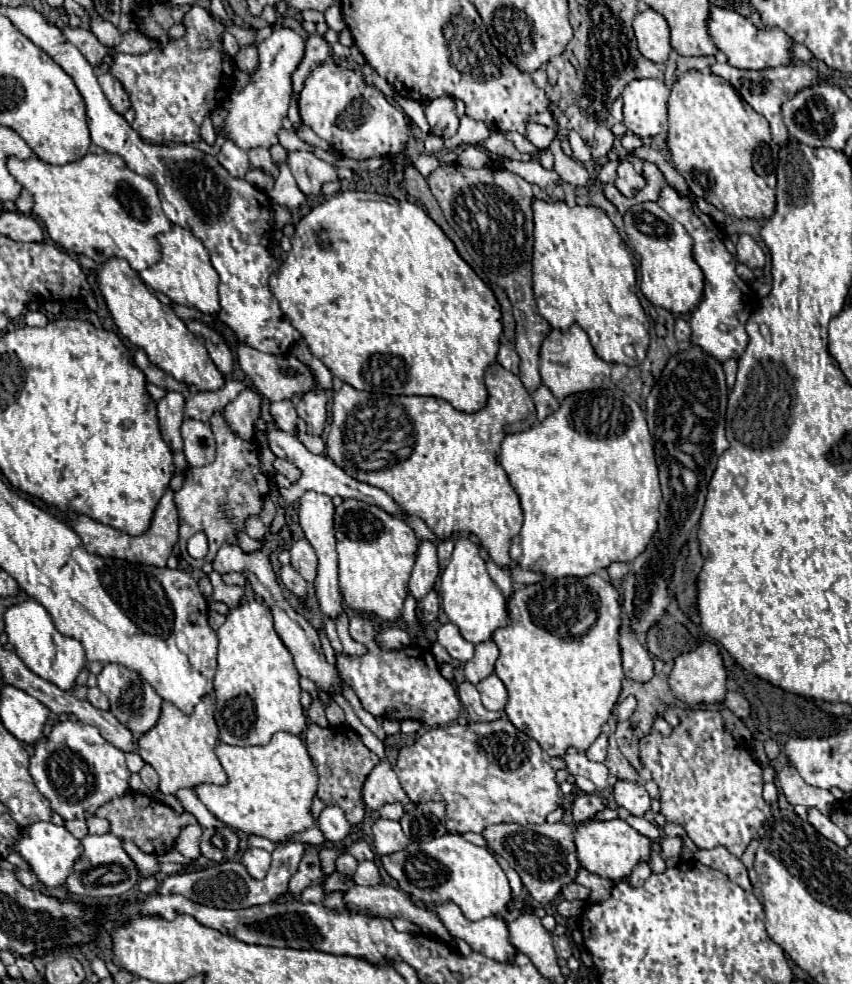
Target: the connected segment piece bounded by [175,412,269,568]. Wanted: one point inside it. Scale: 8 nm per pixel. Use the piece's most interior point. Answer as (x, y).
(215, 499)

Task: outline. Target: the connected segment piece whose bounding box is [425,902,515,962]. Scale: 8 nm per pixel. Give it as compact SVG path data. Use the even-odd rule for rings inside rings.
M431 902L425 904L425 908L437 914L437 918L443 922L443 926L451 936L465 940L475 952L481 952L497 962L505 962L513 958L515 948L511 946L509 930L503 918L489 916L471 922L453 902L445 902L445 904Z

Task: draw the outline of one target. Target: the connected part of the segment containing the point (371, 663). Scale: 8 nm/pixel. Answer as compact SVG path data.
M363 614L351 618L349 634L353 640L365 644L369 652L355 658L345 654L337 656L337 670L345 684L349 684L359 696L367 712L371 712L375 718L389 720L413 718L427 726L445 726L457 720L457 710L461 710L461 702L457 702L457 690L439 674L439 666L429 650L421 646L407 646L401 650L383 652L375 642L373 620Z

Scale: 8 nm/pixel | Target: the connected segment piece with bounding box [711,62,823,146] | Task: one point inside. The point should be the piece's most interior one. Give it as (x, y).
(766, 90)

